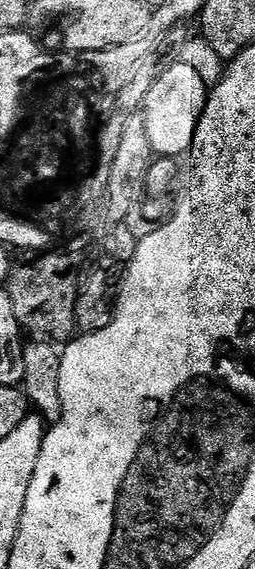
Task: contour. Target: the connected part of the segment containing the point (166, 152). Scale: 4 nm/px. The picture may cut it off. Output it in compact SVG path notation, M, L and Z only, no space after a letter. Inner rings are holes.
M181 63L168 64L167 70L156 79L154 86L148 91L144 104L148 139L158 157L178 159L181 158L181 153L182 156L189 154L207 96L208 87L200 79L200 75L192 71L192 67Z

